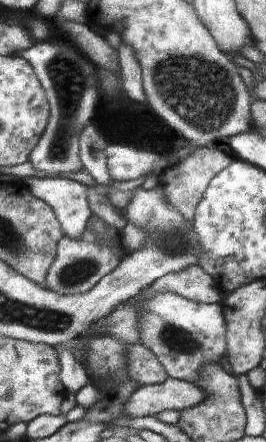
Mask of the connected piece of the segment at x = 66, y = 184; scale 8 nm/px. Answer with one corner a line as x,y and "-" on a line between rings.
30,176
25,179
28,189
55,210
63,226
64,236
80,239
84,227
93,216
84,184
67,177

